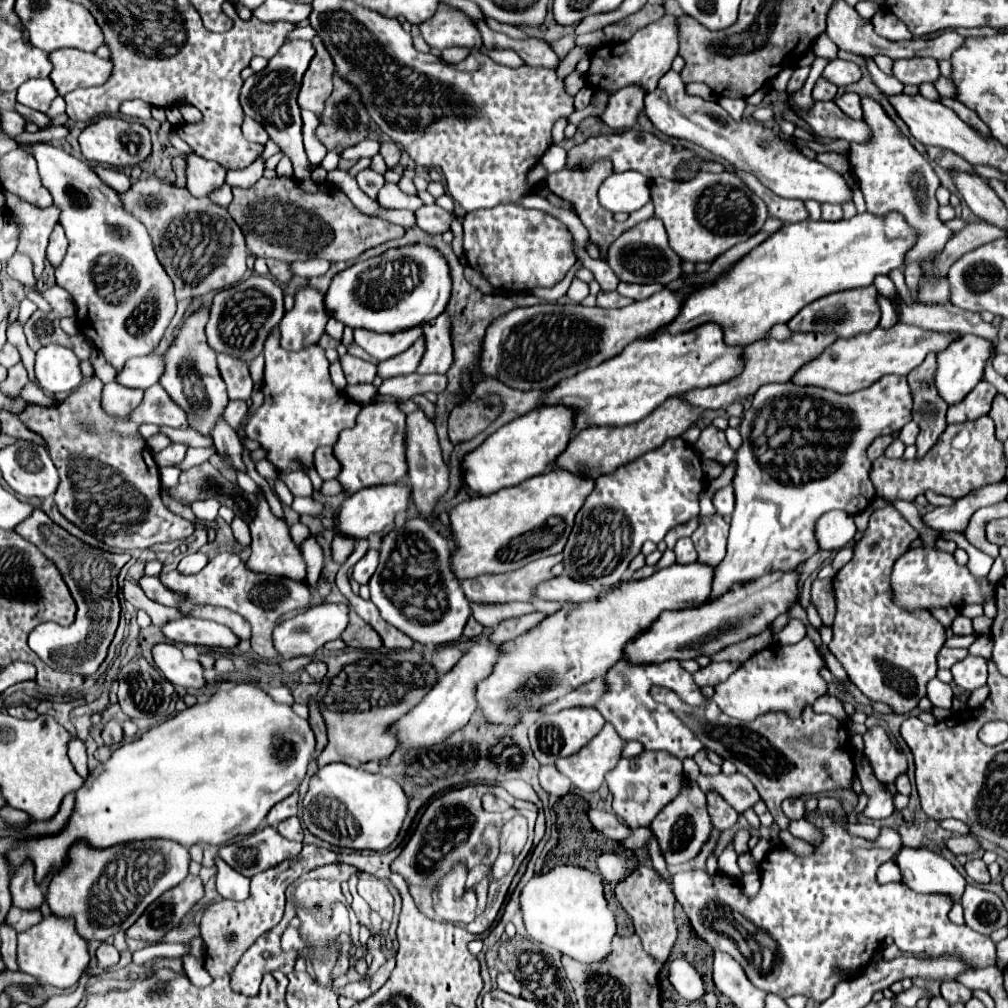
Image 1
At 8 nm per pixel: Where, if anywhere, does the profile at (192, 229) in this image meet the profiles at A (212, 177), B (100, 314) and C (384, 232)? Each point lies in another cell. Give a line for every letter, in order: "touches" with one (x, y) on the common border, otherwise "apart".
A: touches (193, 194)
B: touches (151, 244)
C: touches (239, 229)

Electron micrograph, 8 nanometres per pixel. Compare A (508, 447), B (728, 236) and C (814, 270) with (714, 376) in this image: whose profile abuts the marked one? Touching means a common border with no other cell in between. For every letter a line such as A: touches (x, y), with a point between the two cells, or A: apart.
A: touches (566, 406)
B: apart
C: touches (702, 325)

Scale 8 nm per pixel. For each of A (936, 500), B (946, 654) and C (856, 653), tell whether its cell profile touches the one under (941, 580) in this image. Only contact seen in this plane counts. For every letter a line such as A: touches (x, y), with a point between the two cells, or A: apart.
A: apart
B: apart
C: touches (892, 588)

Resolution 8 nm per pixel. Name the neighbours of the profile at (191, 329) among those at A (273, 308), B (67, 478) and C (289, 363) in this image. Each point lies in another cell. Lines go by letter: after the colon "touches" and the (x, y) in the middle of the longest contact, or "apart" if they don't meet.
A: touches (206, 337)
B: touches (174, 402)
C: apart

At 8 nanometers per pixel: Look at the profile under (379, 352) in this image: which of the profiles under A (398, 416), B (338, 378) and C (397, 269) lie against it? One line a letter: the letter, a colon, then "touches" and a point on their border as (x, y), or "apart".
A: apart
B: apart
C: touches (386, 331)

